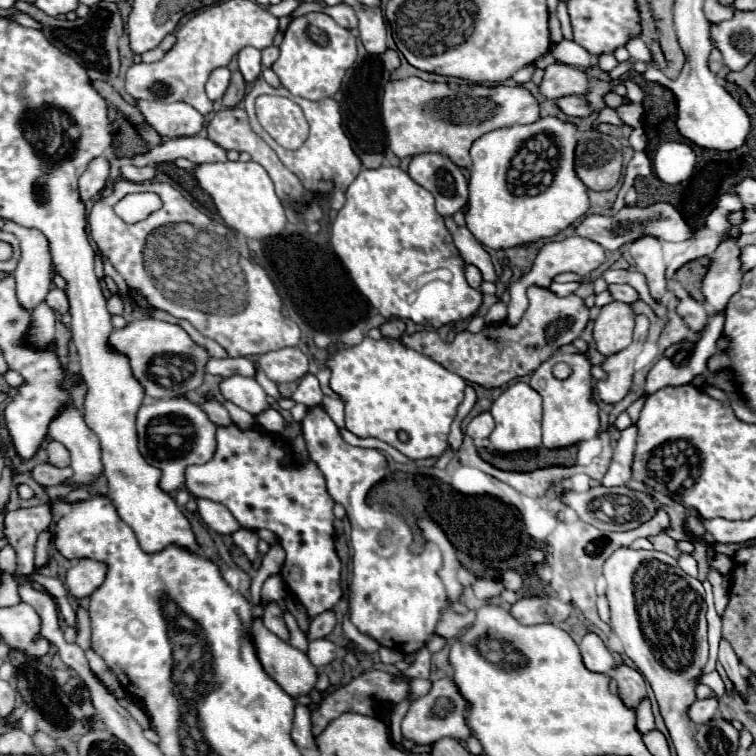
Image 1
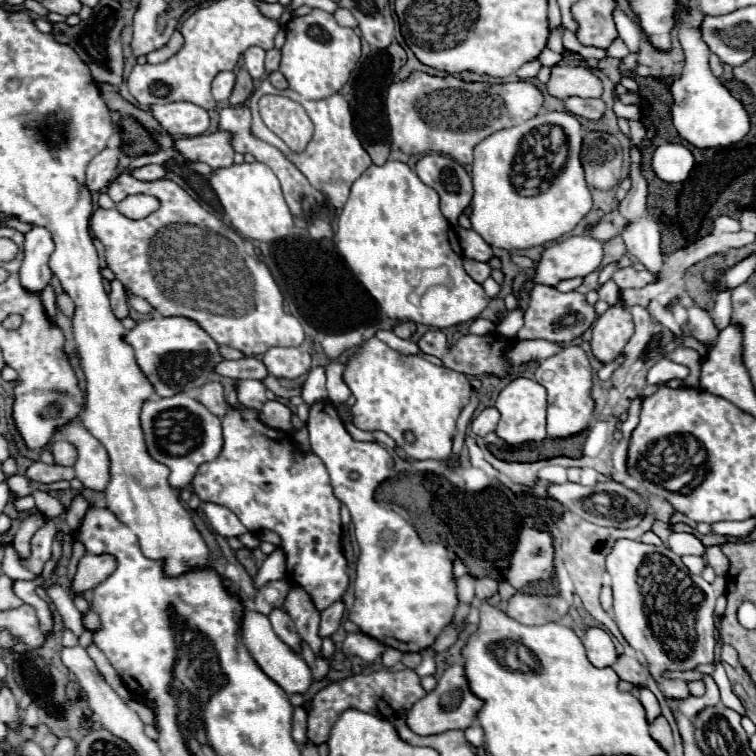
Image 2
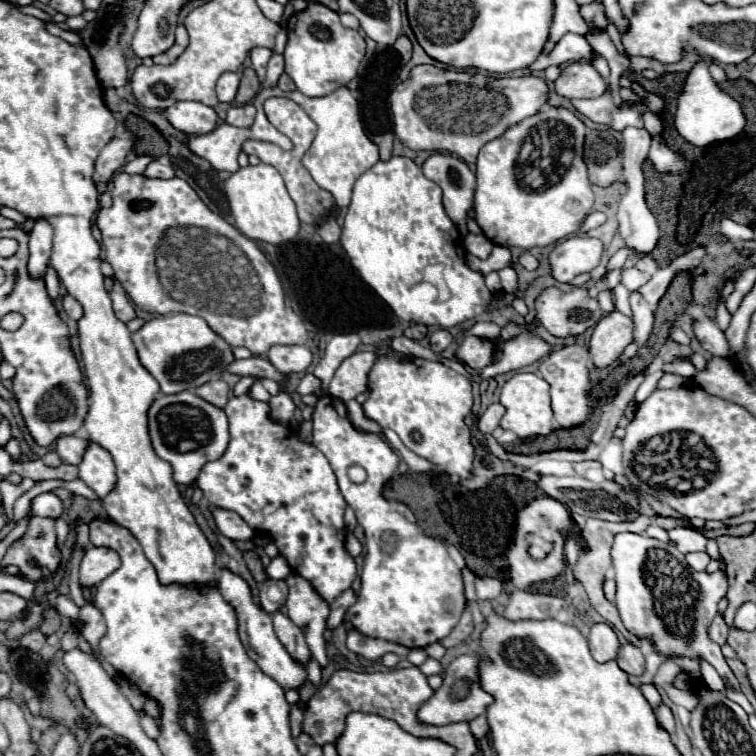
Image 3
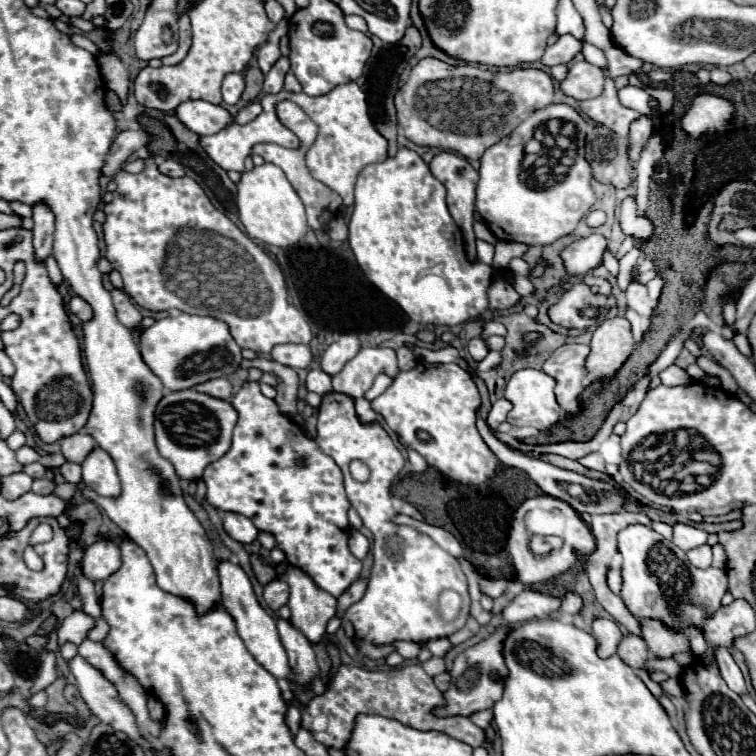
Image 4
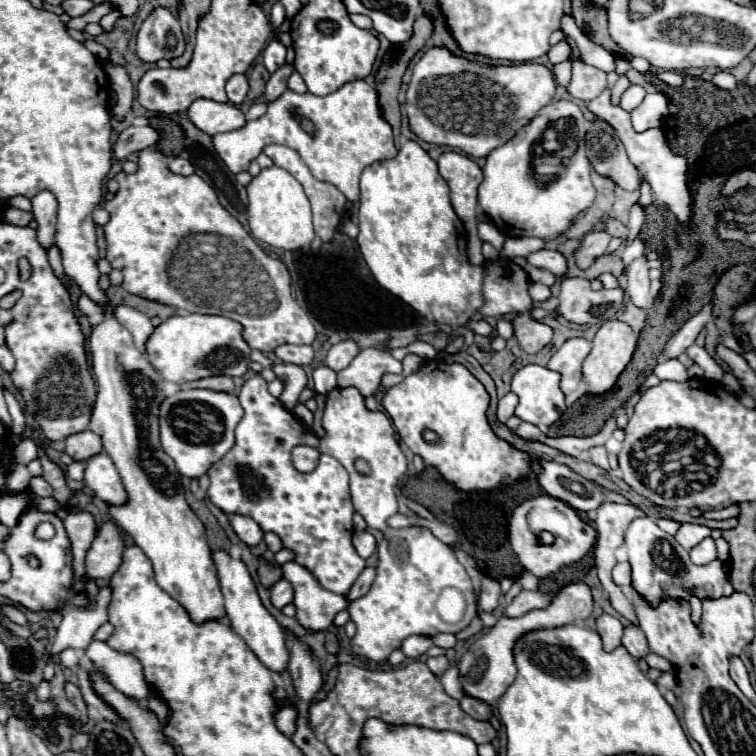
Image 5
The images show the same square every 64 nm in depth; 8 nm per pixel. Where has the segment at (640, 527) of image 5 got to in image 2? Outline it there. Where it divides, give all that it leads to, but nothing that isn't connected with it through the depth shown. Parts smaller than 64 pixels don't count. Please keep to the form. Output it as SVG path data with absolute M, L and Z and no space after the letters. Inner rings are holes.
M618 540L606 558L606 570L612 576L614 598L614 622L624 640L644 656L648 672L654 676L666 700L684 700L690 696L688 684L676 678L664 678L664 672L694 670L700 664L712 662L714 656L714 602L726 592L726 578L718 576L714 584L708 584L702 576L692 576L682 564L680 556L664 546L648 546L636 540Z

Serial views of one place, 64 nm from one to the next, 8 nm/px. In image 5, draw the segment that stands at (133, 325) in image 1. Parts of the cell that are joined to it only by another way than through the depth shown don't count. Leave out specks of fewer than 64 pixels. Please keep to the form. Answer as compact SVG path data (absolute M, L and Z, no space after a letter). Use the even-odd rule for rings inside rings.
M170 316L154 328L146 342L146 354L154 370L168 382L186 384L212 374L244 376L250 362L250 346L242 338L242 326L224 316Z

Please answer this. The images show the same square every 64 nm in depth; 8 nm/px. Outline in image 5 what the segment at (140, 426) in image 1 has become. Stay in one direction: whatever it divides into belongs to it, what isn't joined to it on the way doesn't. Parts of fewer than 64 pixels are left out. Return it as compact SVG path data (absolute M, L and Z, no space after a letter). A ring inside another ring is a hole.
M180 390L160 404L160 444L164 446L164 452L176 462L176 468L182 476L200 478L234 446L234 428L240 422L242 414L244 410L234 394L212 390Z

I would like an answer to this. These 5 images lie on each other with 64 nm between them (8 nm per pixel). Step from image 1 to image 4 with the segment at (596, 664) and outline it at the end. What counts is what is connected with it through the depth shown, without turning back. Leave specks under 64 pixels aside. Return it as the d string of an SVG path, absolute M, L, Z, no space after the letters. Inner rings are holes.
M598 618L592 624L592 636L596 638L596 654L600 658L610 658L616 654L616 648L620 644L620 628L612 618Z

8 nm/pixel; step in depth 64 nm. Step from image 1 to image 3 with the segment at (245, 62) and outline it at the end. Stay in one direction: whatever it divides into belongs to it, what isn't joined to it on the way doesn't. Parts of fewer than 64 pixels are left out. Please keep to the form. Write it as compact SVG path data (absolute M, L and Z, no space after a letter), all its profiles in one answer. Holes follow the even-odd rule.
M252 48L250 50L250 66L256 70L260 80L264 80L266 64L268 64L270 56L272 56L272 50L268 50L268 48Z

